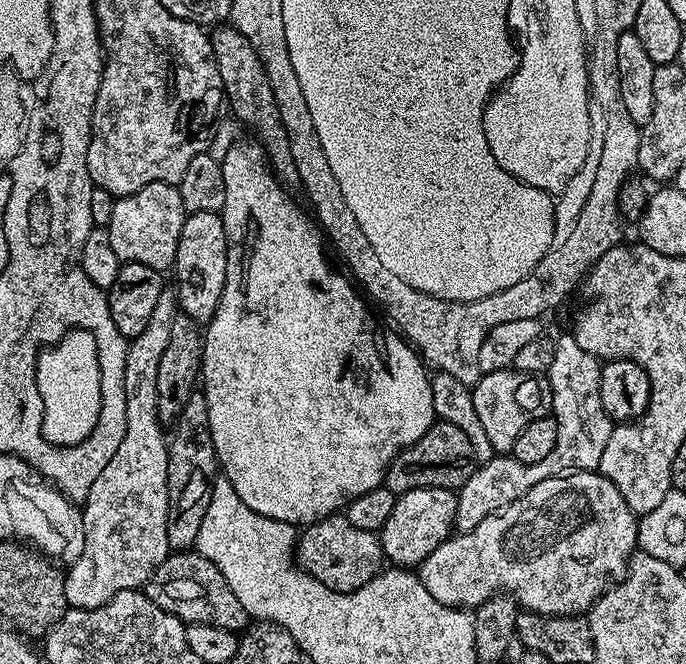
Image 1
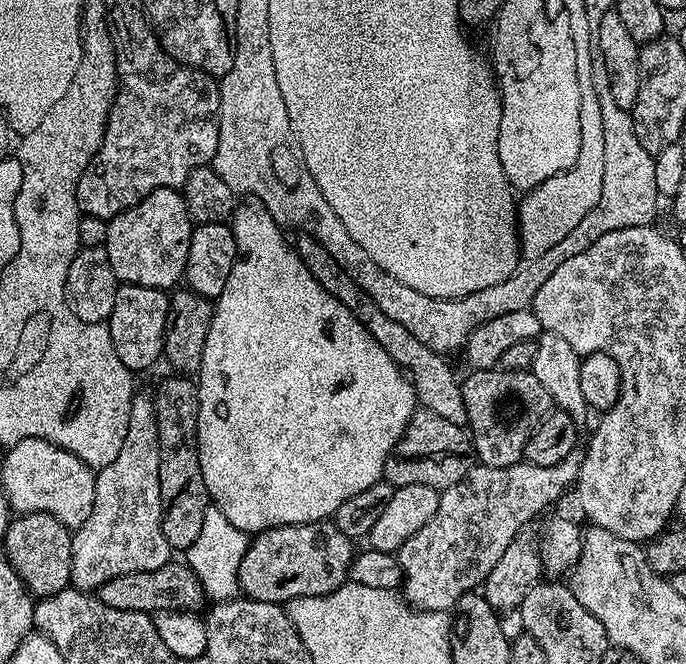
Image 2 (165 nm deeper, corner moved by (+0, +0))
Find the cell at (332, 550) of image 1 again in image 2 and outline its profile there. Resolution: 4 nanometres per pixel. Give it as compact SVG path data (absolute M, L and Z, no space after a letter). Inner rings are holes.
M332 522L287 524L257 532L249 539L246 554L238 566L240 592L247 599L278 605L307 596L339 593L352 568L352 544L353 537L342 534Z

